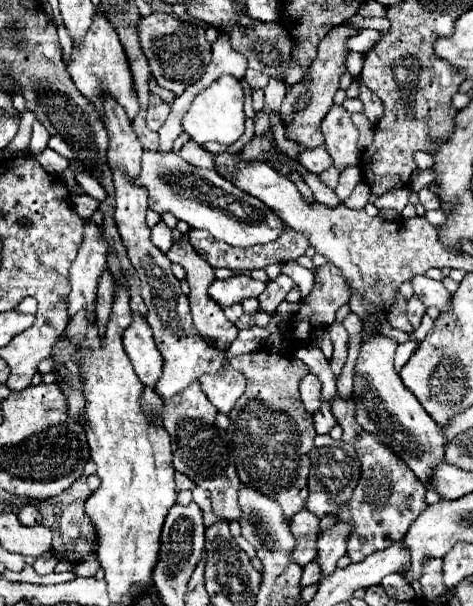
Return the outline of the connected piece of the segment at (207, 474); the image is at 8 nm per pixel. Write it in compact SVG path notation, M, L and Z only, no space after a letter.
M192 382L190 386L186 386L180 394L176 394L174 398L164 402L164 428L170 434L170 442L172 442L172 454L174 454L174 468L182 474L186 474L196 486L206 488L212 494L212 508L214 512L224 518L224 520L238 520L240 518L240 508L238 508L238 486L240 486L240 478L236 474L236 466L232 462L230 450L228 450L228 442L226 442L226 432L220 430L214 420L216 420L218 410L208 402L206 394L202 392L198 382Z

